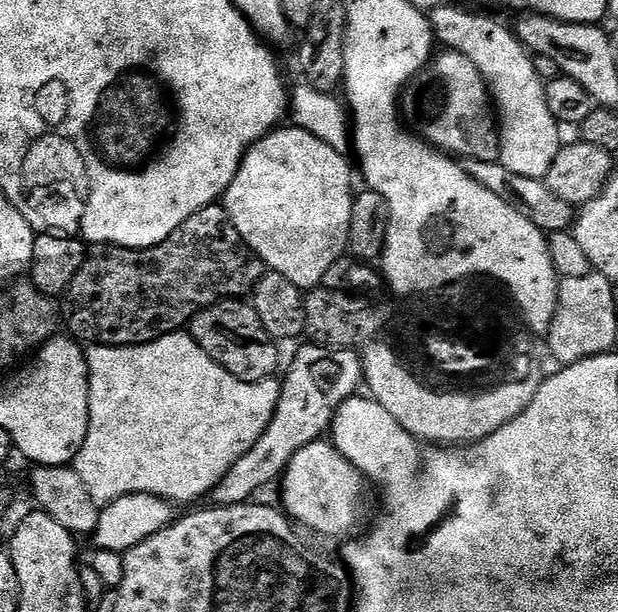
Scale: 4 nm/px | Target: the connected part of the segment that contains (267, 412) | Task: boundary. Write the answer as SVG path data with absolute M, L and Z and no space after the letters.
M188 332L168 334L154 342L142 346L94 346L88 351L89 364L89 427L82 447L75 459L79 467L86 495L100 504L115 502L128 494L150 494L156 498L164 498L170 504L177 502L197 502L201 497L212 495L213 489L227 476L231 464L239 460L269 429L273 414L277 410L277 401L281 399L281 382L270 376L264 382L245 383L228 374L197 346L193 335Z

